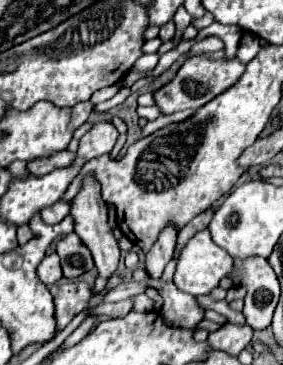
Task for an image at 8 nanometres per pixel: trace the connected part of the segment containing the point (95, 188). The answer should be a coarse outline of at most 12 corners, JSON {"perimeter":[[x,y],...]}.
{"perimeter":[[96,180],[70,206],[78,236],[98,268],[94,292],[118,268],[114,228]]}

